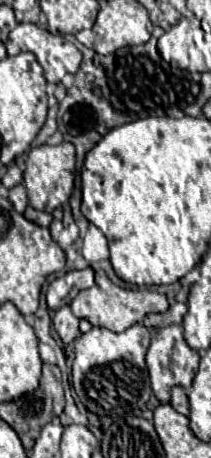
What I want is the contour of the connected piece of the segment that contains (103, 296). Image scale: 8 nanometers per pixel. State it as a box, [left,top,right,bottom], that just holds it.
[71,270,169,332]

